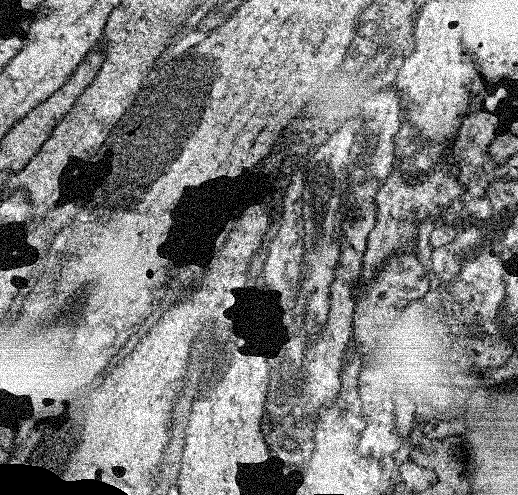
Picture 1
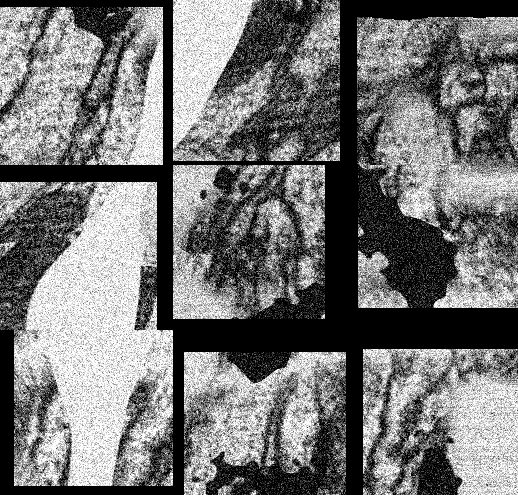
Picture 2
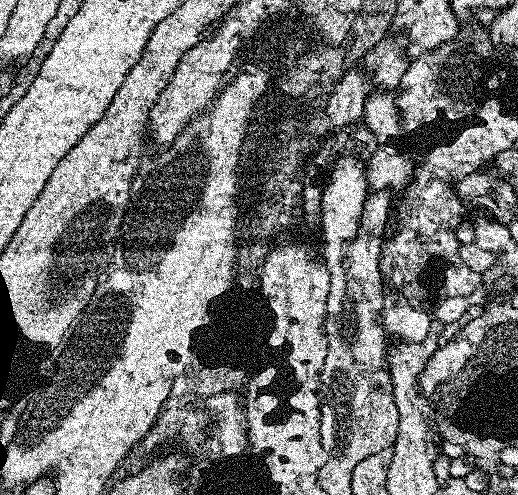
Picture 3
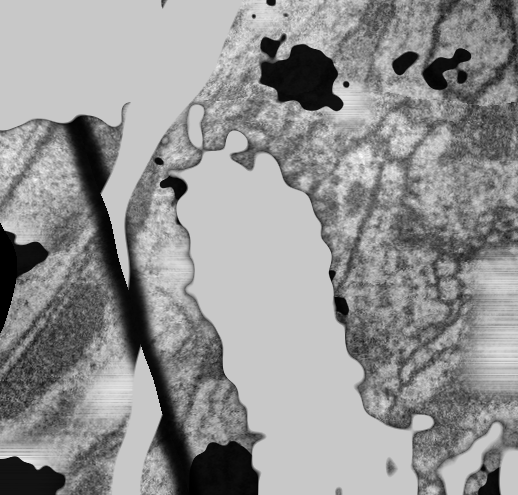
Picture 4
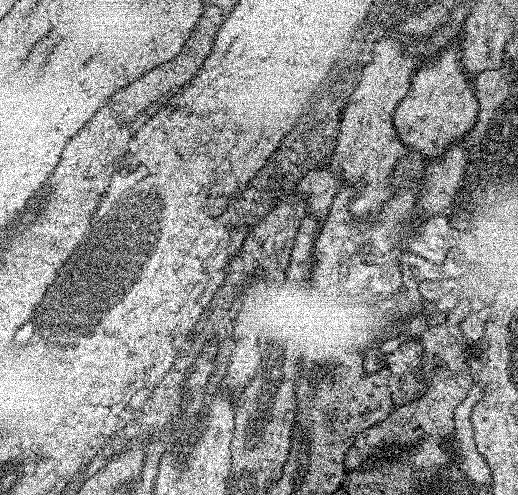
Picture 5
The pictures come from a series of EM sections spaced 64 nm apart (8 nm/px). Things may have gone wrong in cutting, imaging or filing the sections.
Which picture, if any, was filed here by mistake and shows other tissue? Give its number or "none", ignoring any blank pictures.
none

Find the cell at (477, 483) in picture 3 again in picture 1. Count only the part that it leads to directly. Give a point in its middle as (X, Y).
(417, 479)

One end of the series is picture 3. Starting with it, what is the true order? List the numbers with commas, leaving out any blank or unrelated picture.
3, 4, 5, 1, 2

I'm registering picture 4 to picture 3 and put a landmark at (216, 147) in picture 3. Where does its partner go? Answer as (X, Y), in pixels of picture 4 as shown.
(155, 170)

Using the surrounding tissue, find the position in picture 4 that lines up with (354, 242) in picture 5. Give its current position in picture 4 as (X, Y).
(438, 198)

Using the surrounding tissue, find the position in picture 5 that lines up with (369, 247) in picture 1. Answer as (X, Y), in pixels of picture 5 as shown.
(328, 372)

